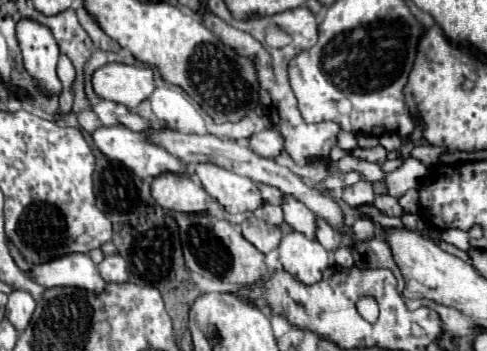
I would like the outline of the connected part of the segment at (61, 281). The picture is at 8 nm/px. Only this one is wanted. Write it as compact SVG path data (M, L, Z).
M79 252L63 254L45 264L35 264L27 272L27 276L33 282L41 284L43 288L79 286L91 292L101 292L101 288L105 286L99 272L95 270L93 260L87 254L79 254Z

